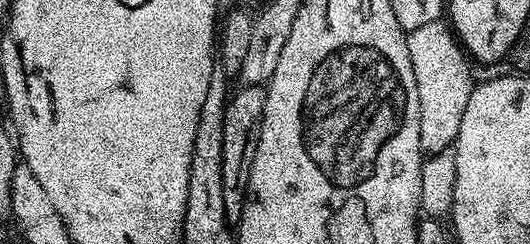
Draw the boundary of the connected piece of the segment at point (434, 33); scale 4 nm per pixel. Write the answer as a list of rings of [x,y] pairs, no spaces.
[[[443,20],[410,31],[407,34],[407,47],[409,60],[413,64],[413,80],[417,80],[423,153],[430,156],[451,150],[459,139],[461,116],[465,116],[465,104],[469,104],[473,89],[472,63],[456,38],[454,29]]]

